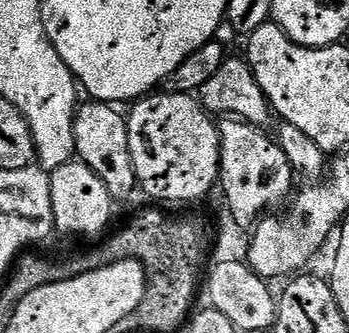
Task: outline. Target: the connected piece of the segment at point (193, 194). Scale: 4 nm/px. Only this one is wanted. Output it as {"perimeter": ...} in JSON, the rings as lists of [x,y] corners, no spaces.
{"perimeter":[[[153,93],[148,97],[142,97],[132,104],[133,112],[128,112],[127,122],[129,125],[129,149],[131,161],[135,165],[135,177],[137,178],[140,190],[146,191],[153,199],[161,203],[193,203],[196,199],[203,200],[218,186],[221,178],[221,134],[216,122],[212,123],[210,114],[201,106],[200,102],[192,94],[170,95],[166,93]]]}

